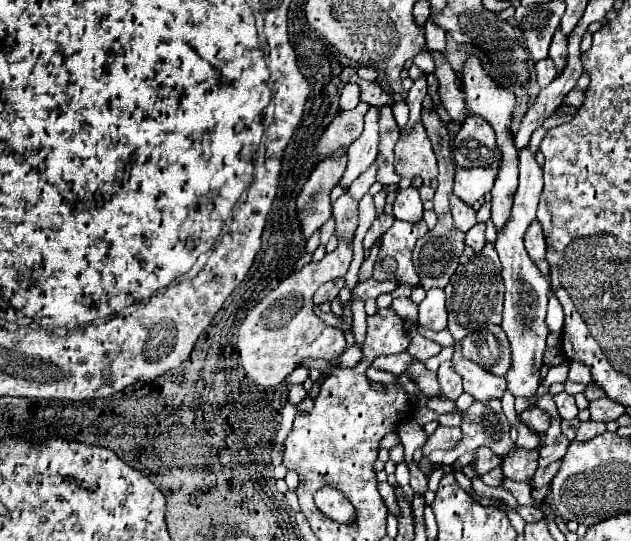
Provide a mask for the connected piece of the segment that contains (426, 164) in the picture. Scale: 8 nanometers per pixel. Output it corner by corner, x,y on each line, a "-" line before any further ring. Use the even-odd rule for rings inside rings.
418,123
410,135
400,137
398,145
394,147
396,153
396,173
402,177
422,177
422,179
436,179
438,167
436,167
436,153
432,149
432,143
426,135
426,129
422,123

